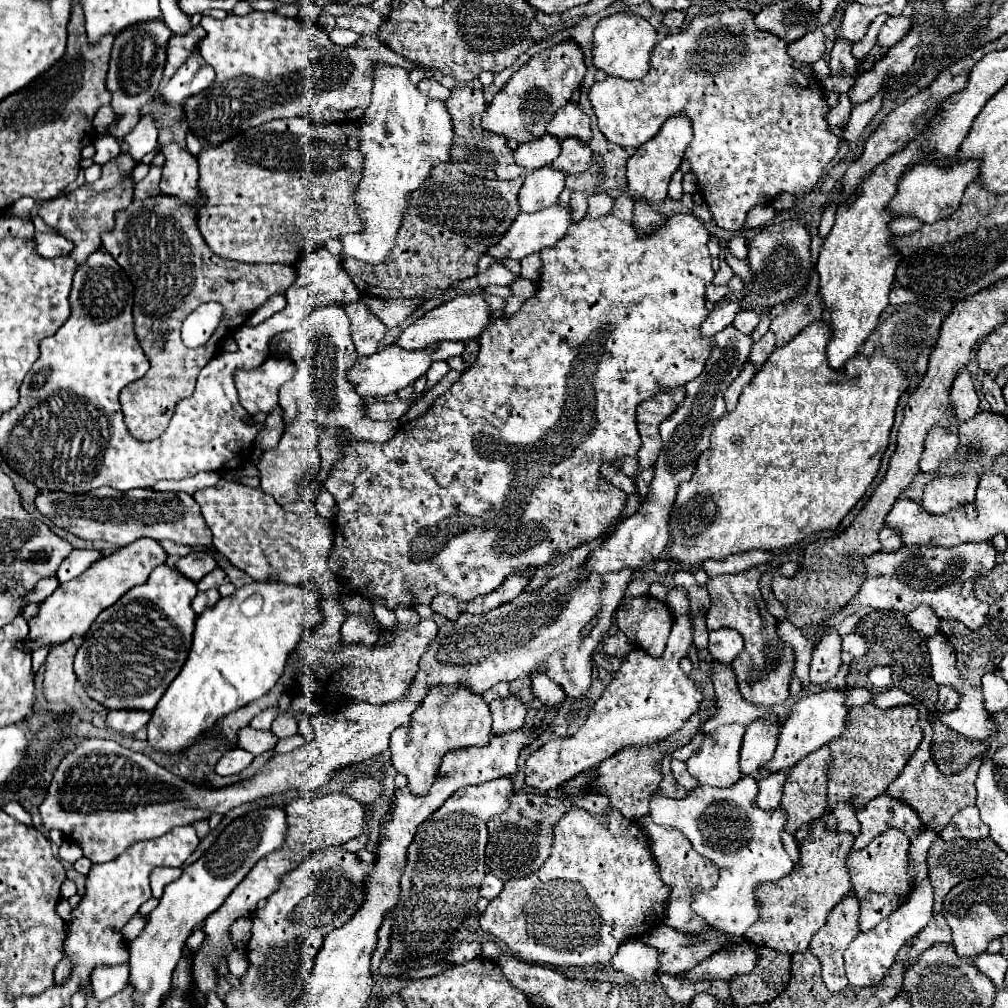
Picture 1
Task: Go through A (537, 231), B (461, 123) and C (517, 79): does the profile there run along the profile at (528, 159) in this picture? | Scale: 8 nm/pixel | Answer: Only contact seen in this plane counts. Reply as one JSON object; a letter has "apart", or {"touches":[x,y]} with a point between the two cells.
{"A":"apart","B":{"touches":[518,164]},"C":{"touches":[532,140]}}

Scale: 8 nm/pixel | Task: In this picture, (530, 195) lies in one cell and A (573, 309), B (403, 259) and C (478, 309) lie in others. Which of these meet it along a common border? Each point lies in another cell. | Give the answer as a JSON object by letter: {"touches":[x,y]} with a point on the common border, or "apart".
{"A":"apart","B":{"touches":[517,195]},"C":"apart"}

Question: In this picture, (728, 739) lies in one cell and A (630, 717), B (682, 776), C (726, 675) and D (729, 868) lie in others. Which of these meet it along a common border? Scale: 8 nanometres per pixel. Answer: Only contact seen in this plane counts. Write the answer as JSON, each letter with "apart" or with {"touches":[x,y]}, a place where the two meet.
{"A":"apart","B":{"touches":[691,774]},"C":{"touches":[726,723]},"D":{"touches":[722,787]}}

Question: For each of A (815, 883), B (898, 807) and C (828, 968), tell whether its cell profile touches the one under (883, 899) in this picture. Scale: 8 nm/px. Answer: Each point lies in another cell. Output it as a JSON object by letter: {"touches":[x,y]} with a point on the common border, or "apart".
{"A":{"touches":[847,870]},"B":{"touches":[881,834]},"C":{"touches":[858,910]}}

